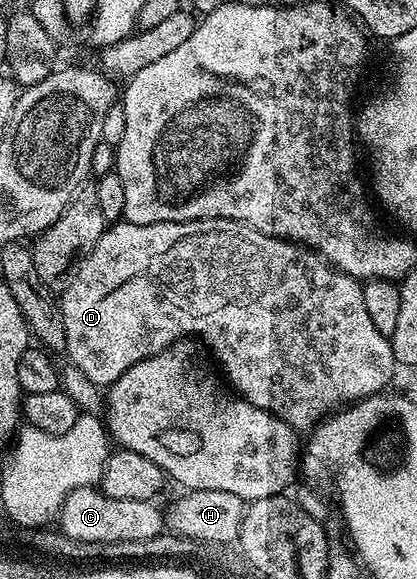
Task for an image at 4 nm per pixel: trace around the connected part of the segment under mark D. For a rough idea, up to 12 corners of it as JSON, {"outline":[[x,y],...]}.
{"outline":[[230,218],[118,220],[59,294],[107,388],[192,336],[309,432],[399,370],[362,283]]}

